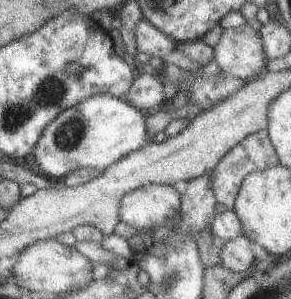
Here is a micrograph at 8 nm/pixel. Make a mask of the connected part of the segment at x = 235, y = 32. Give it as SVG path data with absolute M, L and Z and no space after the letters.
M246 24L224 29L218 44L212 48L212 58L218 63L222 74L232 75L241 79L252 79L262 74L266 68L267 58L263 51L261 32Z

